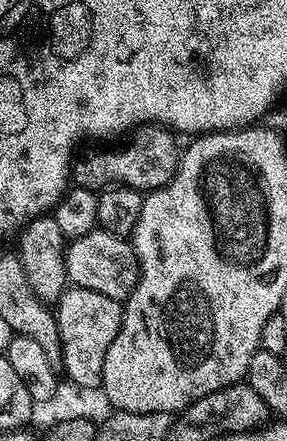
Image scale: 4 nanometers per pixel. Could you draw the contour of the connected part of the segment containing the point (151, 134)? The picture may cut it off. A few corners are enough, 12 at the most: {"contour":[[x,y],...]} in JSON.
{"contour":[[142,124],[74,161],[74,187],[148,192],[175,176],[174,131]]}

